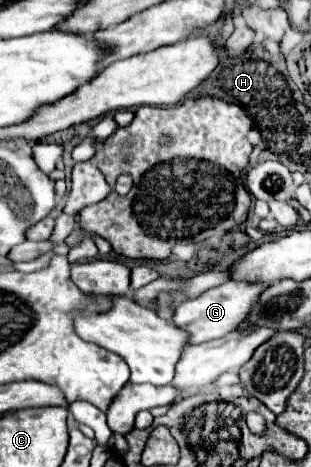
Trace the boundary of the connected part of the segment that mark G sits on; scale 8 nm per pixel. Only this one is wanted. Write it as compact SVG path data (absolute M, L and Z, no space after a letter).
M225 282L221 286L209 288L201 296L187 300L181 306L177 306L171 320L173 320L173 324L177 324L181 330L185 330L189 334L191 344L201 344L201 342L209 342L215 338L223 338L227 332L231 332L251 312L251 308L257 302L263 288L265 288L265 284L261 284L261 282L255 282L255 284Z

